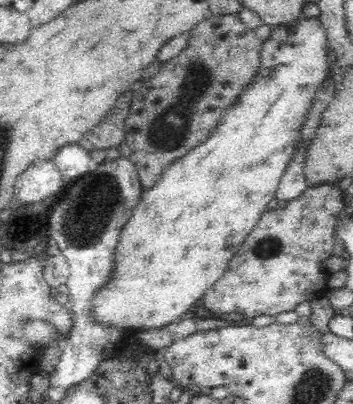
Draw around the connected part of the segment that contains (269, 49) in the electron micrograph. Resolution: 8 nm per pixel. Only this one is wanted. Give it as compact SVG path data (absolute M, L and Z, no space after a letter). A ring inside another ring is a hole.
M304 17L295 23L286 23L271 27L270 34L266 41L263 42L260 51L260 68L255 79L247 86L247 89L239 96L239 101L231 104L228 110L224 112L224 116L217 124L217 128L209 134L209 137L195 147L192 147L184 156L170 163L160 175L153 188L142 193L142 197L138 205L132 211L132 215L128 223L122 230L120 239L116 246L115 260L113 261L114 276L108 278L108 284L104 284L104 288L100 288L96 294L92 296L92 304L88 307L92 309L92 317L96 319L97 324L103 326L112 326L120 328L123 331L142 332L142 330L158 330L168 324L174 324L182 320L182 316L192 308L192 304L196 304L210 286L212 286L226 272L230 258L238 252L240 244L244 242L244 238L248 236L248 232L252 232L254 224L257 224L262 217L262 213L268 210L268 204L277 196L278 184L280 178L284 174L284 170L288 166L290 160L297 150L298 136L301 136L300 129L303 127L304 121L314 102L314 98L318 91L324 86L324 80L328 78L330 71L330 63L332 58L328 58L327 34L324 25L319 18Z

